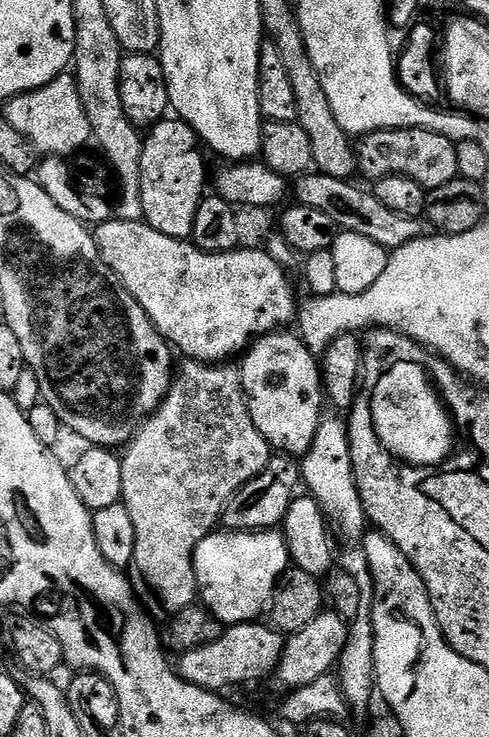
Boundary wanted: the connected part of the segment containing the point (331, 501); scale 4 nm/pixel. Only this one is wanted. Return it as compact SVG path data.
M328 414L321 419L318 434L314 434L314 442L302 458L300 475L307 495L316 499L327 519L333 525L336 523L352 539L352 542L356 542L365 535L369 527L368 516L364 513L362 498L358 494L358 486L354 478L347 419L340 414L332 415L336 416Z

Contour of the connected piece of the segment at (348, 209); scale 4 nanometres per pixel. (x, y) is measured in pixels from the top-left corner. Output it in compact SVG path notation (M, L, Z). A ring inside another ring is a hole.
M317 171L295 177L294 200L297 204L314 206L314 210L322 210L341 230L362 234L362 238L370 238L370 242L378 242L378 246L386 250L395 250L414 243L426 232L423 219L406 214L394 214L394 210L389 210L385 204L378 202L375 191L363 192L352 180L330 178Z

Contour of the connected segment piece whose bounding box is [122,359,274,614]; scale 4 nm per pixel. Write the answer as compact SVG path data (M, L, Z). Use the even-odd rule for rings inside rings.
M185 359L183 363L184 365L181 368L179 365L175 369L172 384L168 387L167 394L164 395L164 401L140 425L136 435L132 437L130 443L127 445L126 451L128 453L123 453L122 456L122 503L126 506L126 510L130 510L130 518L134 521L134 536L136 538L134 568L135 571L140 571L141 578L156 591L156 596L160 599L161 606L168 611L168 614L181 612L193 607L197 603L196 567L192 561L192 555L196 553L198 545L208 536L211 536L217 525L221 523L224 508L228 505L234 493L242 486L246 486L246 482L253 480L268 465L269 460L274 455L272 445L266 442L266 438L258 430L258 426L254 426L254 418L250 418L248 400L244 397L244 387L242 386L239 367L232 362L203 364L201 360Z

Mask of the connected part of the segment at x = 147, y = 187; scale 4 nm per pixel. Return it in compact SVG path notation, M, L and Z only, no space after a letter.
M165 118L155 124L144 136L142 150L142 170L140 171L139 211L144 211L143 219L154 230L166 234L175 240L188 240L194 230L194 214L206 195L204 189L204 156L200 138L194 129L179 118Z

